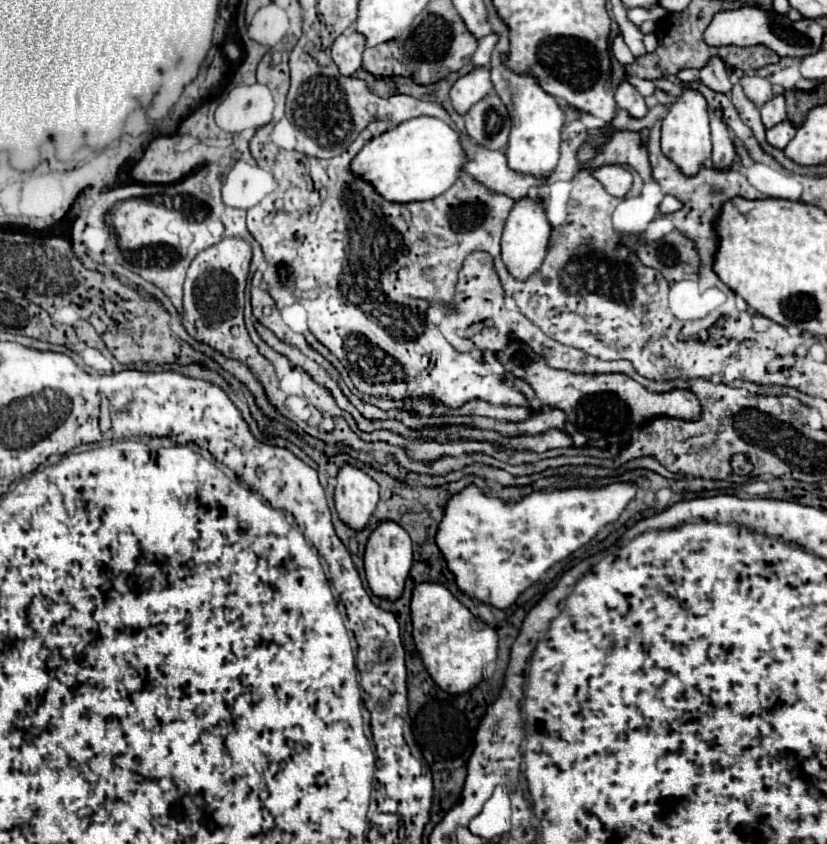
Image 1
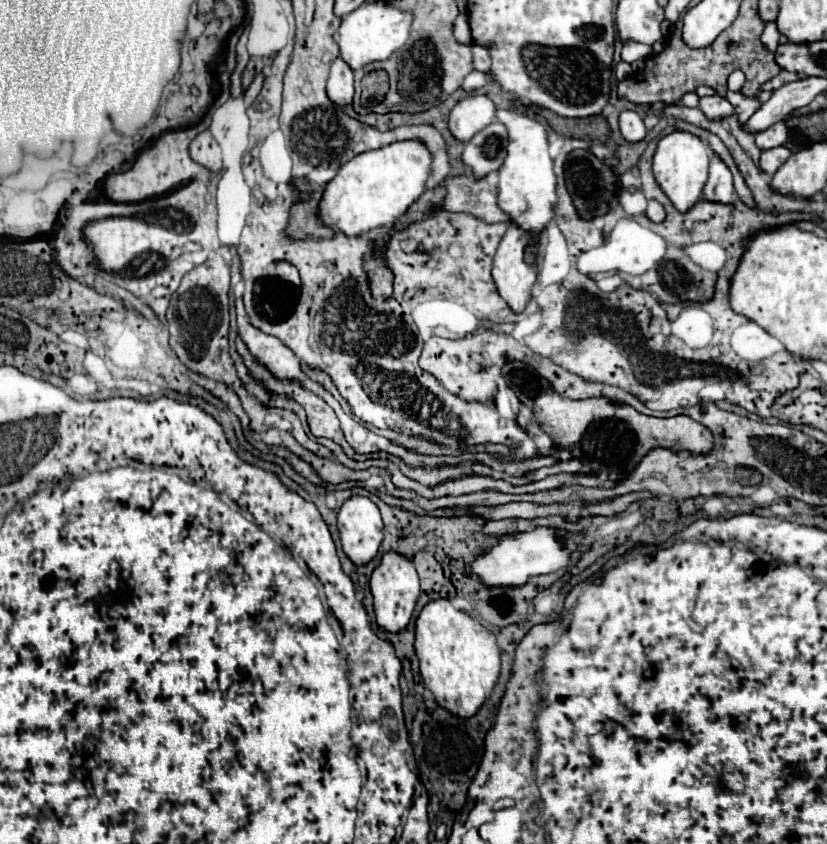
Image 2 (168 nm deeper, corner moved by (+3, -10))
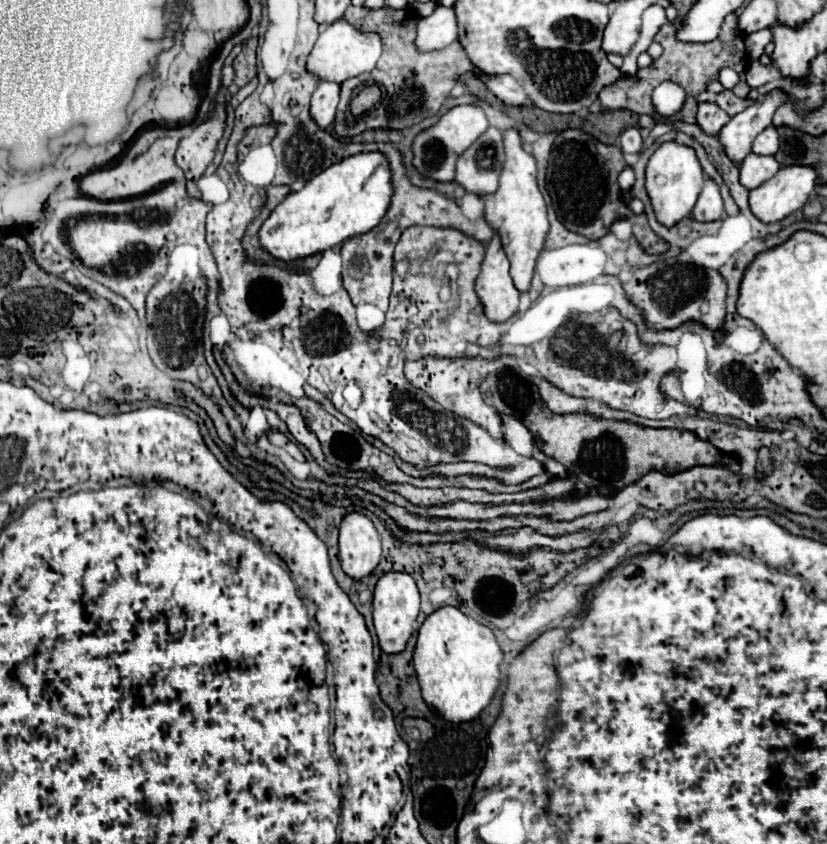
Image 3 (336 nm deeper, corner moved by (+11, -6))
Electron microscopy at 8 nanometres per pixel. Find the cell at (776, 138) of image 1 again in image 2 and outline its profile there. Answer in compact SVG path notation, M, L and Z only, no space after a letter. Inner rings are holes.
M774 147L774 149L768 149L762 153L760 157L760 169L764 175L774 175L776 169L780 165L784 165L784 161L790 157L790 151L786 147Z

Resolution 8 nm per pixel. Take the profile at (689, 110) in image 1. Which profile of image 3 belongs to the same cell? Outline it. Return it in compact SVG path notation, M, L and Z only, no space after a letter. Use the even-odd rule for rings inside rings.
M678 141L662 143L654 151L654 155L650 157L648 167L646 167L646 191L648 191L652 207L656 211L656 219L662 225L672 227L680 219L688 217L692 213L692 207L694 207L698 195L700 195L702 183L704 183L704 171L700 167L696 151L688 145L678 143Z

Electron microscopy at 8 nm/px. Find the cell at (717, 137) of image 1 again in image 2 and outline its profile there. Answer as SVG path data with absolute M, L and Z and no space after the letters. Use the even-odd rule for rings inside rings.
M712 155L710 177L704 187L704 201L716 201L716 203L728 205L728 203L734 203L736 199L738 197L732 187L732 173L716 155Z

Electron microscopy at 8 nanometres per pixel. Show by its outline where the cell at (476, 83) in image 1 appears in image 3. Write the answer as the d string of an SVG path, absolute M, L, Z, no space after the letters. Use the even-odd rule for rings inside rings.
M478 105L452 107L448 113L444 113L440 117L440 121L434 127L422 131L414 139L414 165L430 179L452 181L456 157L464 149L468 149L468 145L472 145L472 141L476 141L476 137L480 137L480 133L484 133L484 129L488 129L488 119L486 119L482 107L478 107Z

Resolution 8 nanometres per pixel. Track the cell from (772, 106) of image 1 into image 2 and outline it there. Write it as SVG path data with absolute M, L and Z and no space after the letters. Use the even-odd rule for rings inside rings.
M778 121L770 129L766 129L762 133L756 133L756 147L760 151L772 149L772 147L780 147L780 145L786 143L786 137L788 137L788 129L786 129L784 121Z

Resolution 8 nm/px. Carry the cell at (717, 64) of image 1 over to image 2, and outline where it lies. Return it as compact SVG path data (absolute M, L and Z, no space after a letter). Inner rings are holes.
M720 95L702 97L702 99L700 99L700 109L702 109L702 113L704 113L708 119L712 119L712 121L730 117L730 115L734 113L734 107L728 103L728 99L726 99L726 97L720 97Z

